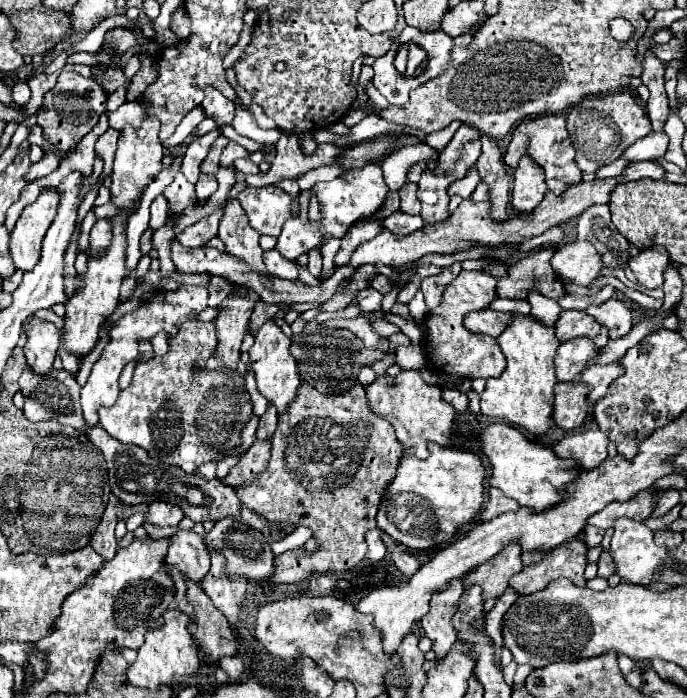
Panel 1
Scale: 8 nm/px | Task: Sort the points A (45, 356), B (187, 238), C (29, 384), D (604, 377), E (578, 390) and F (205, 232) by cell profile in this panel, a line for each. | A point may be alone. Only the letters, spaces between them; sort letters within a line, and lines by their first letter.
A
B F
C
D
E

